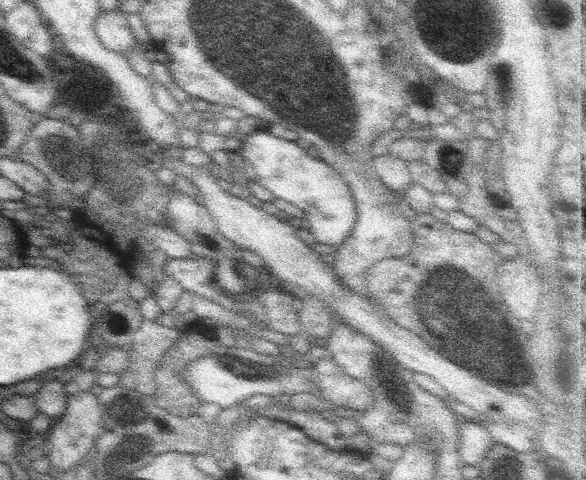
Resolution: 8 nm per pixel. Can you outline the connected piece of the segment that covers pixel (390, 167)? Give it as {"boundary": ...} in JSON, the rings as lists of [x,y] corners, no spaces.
{"boundary":[[[389,152],[386,155],[374,157],[372,165],[381,181],[394,193],[397,191],[403,193],[413,183],[407,161],[390,155]]]}

